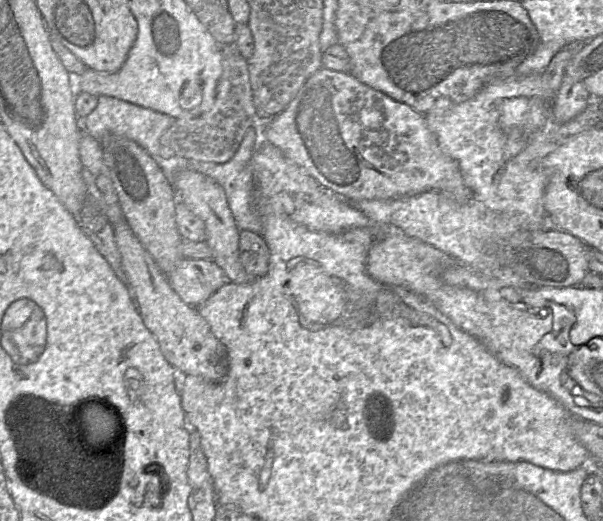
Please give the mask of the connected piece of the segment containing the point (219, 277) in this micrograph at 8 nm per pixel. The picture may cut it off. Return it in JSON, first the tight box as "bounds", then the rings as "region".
{"bounds":[166,258,228,307],"region":[[[184,258],[166,277],[180,298],[191,307],[202,305],[228,281],[214,260],[192,258]]]}

